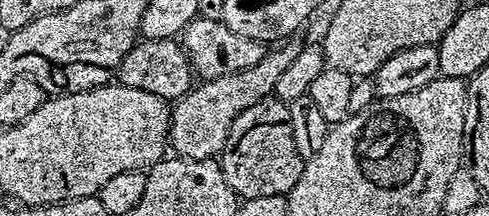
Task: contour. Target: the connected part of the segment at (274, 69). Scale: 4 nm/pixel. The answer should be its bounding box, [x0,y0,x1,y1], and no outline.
[169,38,301,160]

